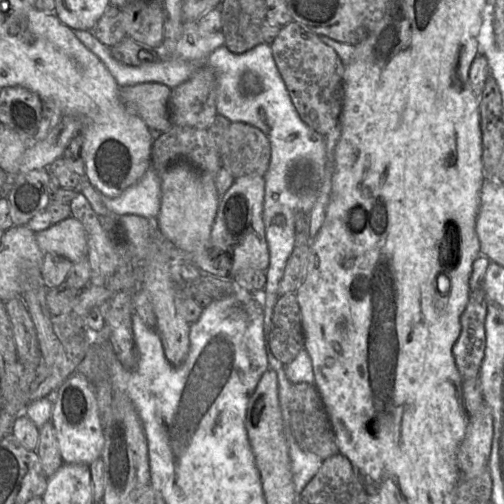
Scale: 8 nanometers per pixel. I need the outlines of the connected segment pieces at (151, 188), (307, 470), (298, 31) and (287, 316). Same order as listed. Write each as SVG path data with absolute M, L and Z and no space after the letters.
M150 167L145 175L120 196L109 198L101 195L107 210L119 217L121 215L139 215L156 220L161 208L161 176Z
M284 426L284 434L291 460L295 492L299 495L320 469L323 460L317 455L303 450L294 438L289 426Z
M295 22L281 28L271 43L273 58L302 121L320 135L326 136L339 123L344 99L344 67L337 53L323 43L319 36Z
M295 293L279 297L274 306L269 346L272 354L285 365L304 349L301 311Z

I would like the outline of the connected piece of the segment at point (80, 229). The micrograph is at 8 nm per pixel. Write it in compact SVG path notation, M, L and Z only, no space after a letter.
M75 217L52 224L49 228L35 232L38 246L44 253L63 256L73 263L88 257L85 229Z

